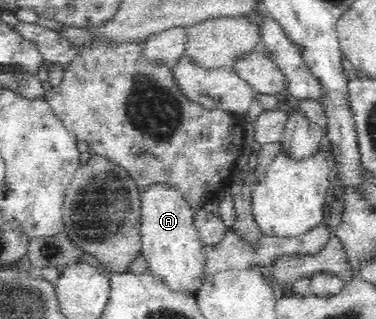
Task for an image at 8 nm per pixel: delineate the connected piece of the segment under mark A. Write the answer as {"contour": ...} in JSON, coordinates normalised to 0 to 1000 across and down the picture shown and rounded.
{"contour":[[[407,567],[378,592],[367,649],[375,790],[394,821],[396,846],[412,865],[434,871],[452,903],[519,925],[540,881],[540,868],[532,868],[535,759],[516,708],[519,658],[497,633],[492,608],[449,567]]]}

